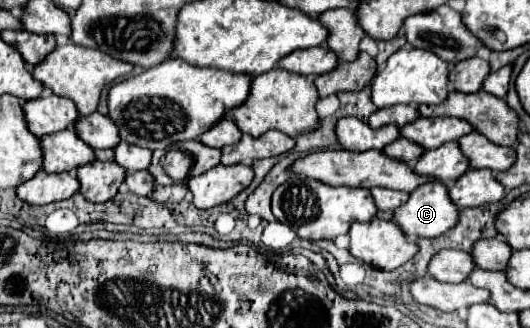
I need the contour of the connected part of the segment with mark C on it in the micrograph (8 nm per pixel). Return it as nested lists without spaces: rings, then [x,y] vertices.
[[[441,181],[425,183],[421,187],[417,187],[409,195],[409,201],[395,211],[395,223],[409,237],[435,237],[435,235],[443,235],[443,231],[449,231],[453,225],[457,225],[457,219],[459,219],[459,209],[449,199],[449,189]]]

